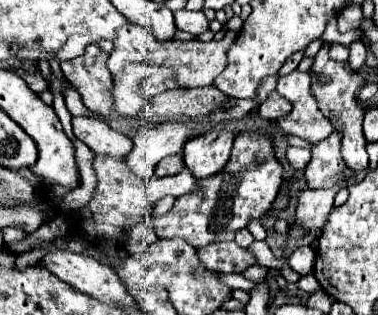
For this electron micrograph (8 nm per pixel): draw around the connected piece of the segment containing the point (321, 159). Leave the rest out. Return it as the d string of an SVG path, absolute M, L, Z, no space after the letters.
M333 132L329 138L313 146L311 162L305 168L305 178L309 188L331 188L333 184L351 178L355 174L345 166L339 150L341 150L339 132Z

